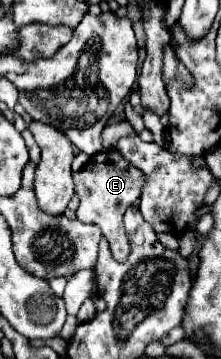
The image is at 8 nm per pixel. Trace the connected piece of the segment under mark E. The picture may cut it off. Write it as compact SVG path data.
M109 149L109 151L101 151L99 155L91 157L89 163L81 171L73 173L73 181L75 181L75 193L81 199L79 209L77 209L77 219L83 223L99 225L103 235L109 241L113 259L119 263L125 263L131 249L129 249L125 227L123 227L123 213L143 193L147 175L139 171L137 167L133 167L133 163L129 163L117 149Z

